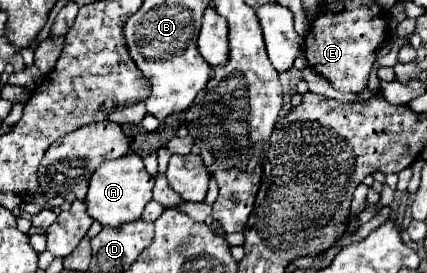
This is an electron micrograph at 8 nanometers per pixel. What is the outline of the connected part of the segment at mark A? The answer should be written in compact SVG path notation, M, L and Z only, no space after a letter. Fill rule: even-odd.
M135 153L123 155L119 159L111 159L91 175L89 191L85 197L87 213L91 219L99 221L101 225L111 225L117 227L119 223L129 223L141 219L141 213L145 205L151 201L151 191L153 191L155 179L145 171L143 159Z

